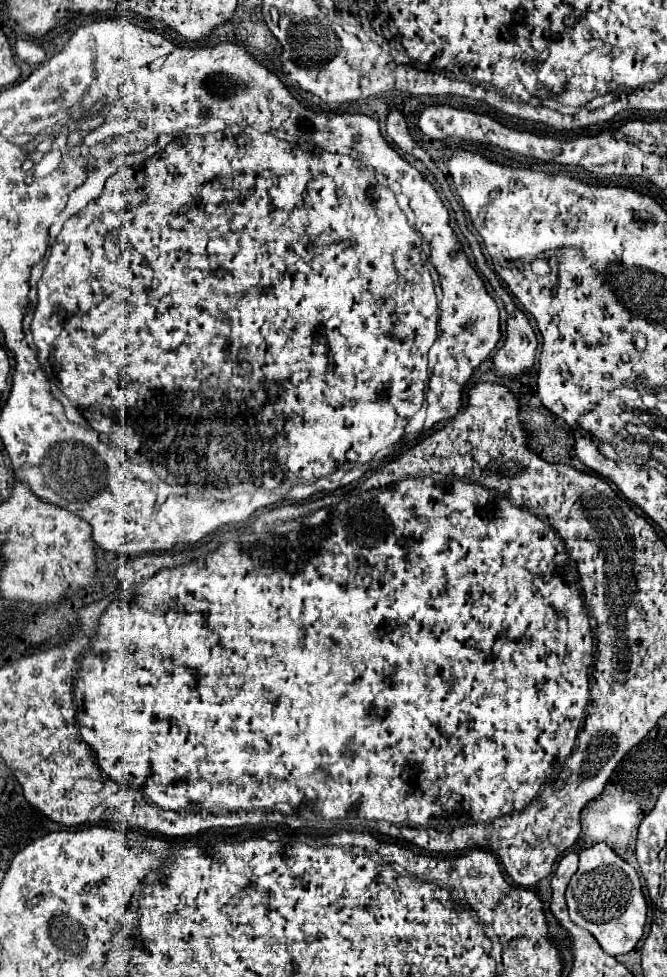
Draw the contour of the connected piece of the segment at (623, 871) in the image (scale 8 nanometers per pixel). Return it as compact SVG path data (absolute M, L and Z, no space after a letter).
M597 843L579 853L579 869L567 887L569 915L575 925L587 929L609 955L629 953L643 935L647 901L635 869L621 859L609 845Z

